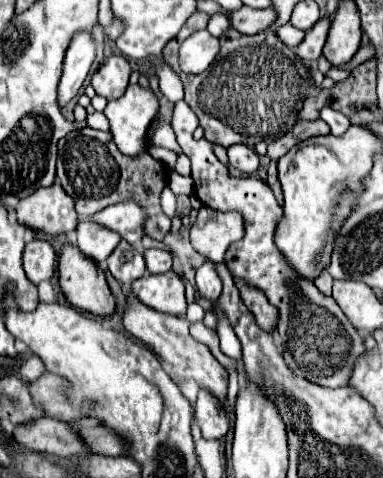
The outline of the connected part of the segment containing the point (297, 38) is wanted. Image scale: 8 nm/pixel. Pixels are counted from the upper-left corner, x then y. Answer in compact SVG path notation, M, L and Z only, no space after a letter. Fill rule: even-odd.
M287 22L285 26L277 28L277 36L283 40L283 44L285 44L285 46L289 46L289 48L297 48L297 44L303 40L305 32L303 32L303 30L293 28L293 26Z

